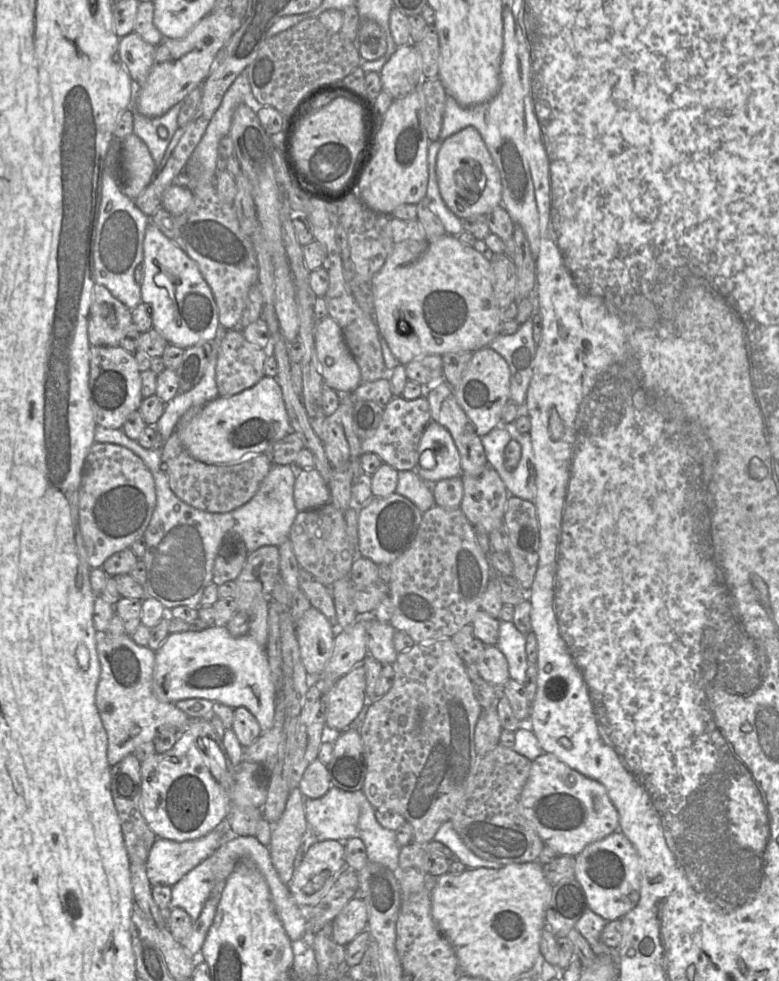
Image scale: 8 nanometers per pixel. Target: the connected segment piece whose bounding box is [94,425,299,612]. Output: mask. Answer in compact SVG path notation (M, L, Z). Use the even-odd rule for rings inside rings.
M96 425L94 441L123 446L138 456L151 472L156 489L156 507L144 532L146 542L145 555L141 560L146 565L145 597L159 601L167 611L178 606L198 609L204 589L212 582L213 567L220 544L228 533L238 534L244 541L248 554L266 545L277 547L287 540L290 528L298 514L294 502L294 482L296 468L290 464L273 464L255 495L241 507L227 513L209 513L198 510L180 500L170 489L167 476L163 471L161 451L145 449L136 440L128 438L122 429L111 429Z

